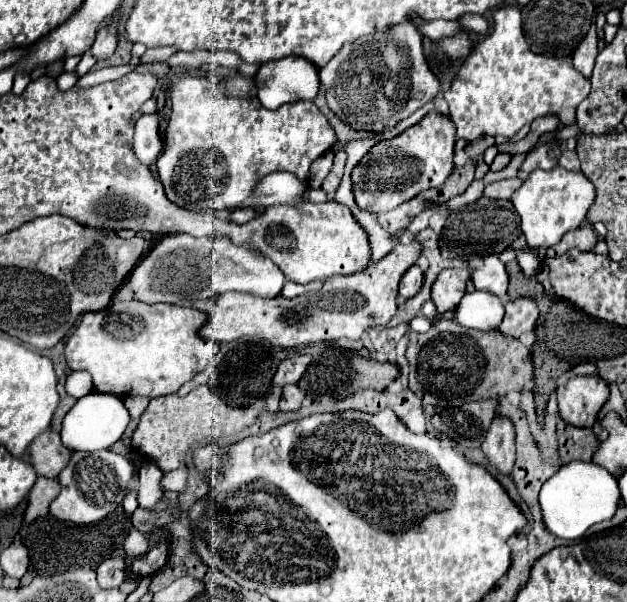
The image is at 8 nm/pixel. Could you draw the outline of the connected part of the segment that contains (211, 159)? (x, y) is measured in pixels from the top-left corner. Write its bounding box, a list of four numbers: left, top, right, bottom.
[155,74,337,212]

